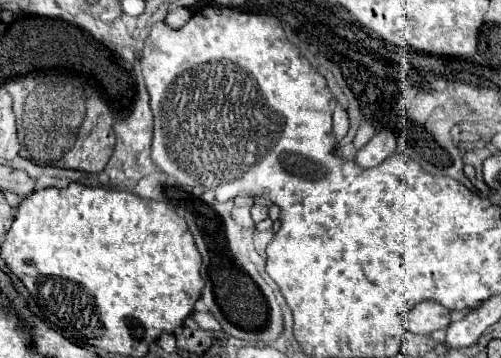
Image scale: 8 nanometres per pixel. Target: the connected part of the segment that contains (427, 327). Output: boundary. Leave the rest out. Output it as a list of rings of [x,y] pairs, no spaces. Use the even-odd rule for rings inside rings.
[[[419,302],[407,314],[407,330],[411,334],[431,334],[449,326],[449,310],[437,302]]]

